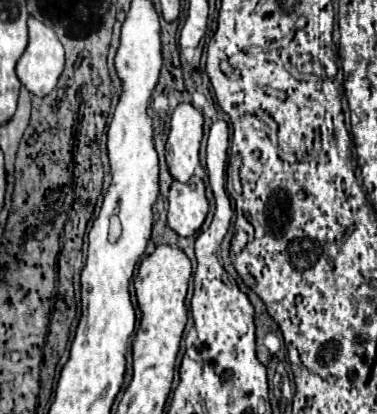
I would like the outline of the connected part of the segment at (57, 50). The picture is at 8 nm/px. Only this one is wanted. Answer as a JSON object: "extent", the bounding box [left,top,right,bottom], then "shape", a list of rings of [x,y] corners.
{"extent":[16,17,64,97],"shape":[[[28,17],[30,43],[18,59],[16,75],[20,83],[38,97],[48,95],[64,69],[64,47],[56,33],[34,17]]]}

